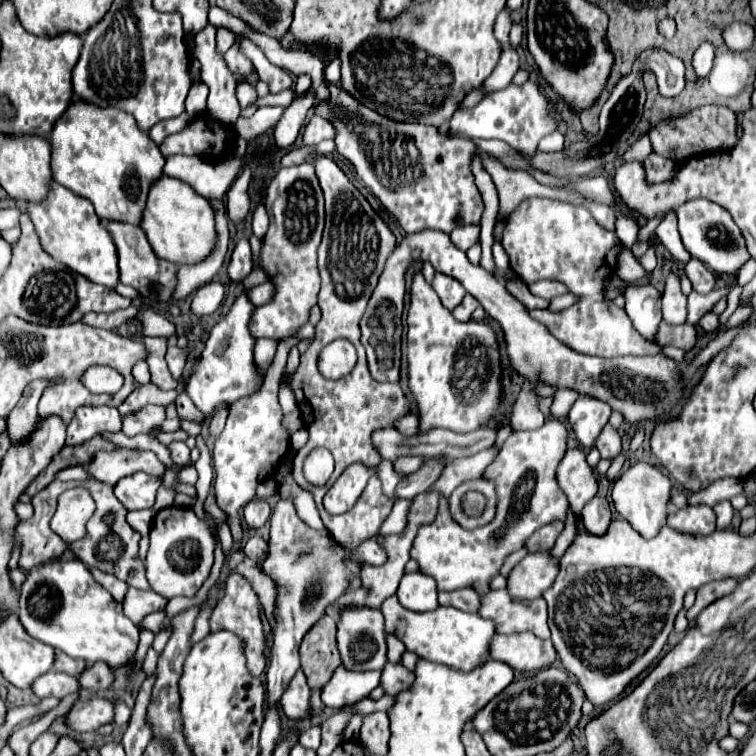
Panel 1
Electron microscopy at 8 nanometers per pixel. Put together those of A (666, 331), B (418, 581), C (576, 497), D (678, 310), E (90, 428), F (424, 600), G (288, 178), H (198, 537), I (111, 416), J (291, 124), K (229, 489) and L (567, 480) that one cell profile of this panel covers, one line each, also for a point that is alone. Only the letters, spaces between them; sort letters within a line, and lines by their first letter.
A
B F
C L
D
E I
G
H
J
K

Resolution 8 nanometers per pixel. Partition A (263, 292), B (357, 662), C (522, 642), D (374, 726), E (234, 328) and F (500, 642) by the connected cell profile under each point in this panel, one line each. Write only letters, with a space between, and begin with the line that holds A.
A
B
C F
D
E

